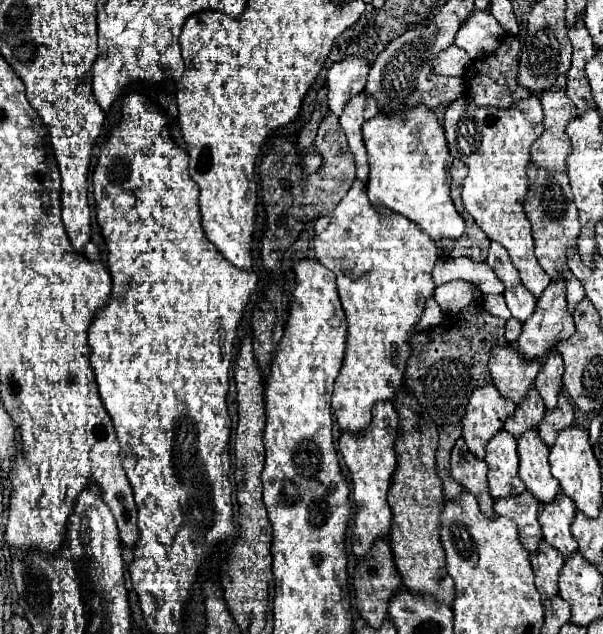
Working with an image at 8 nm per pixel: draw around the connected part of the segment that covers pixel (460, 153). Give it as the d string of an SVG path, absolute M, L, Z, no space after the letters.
M531 94L527 100L517 102L515 108L507 108L507 110L497 110L491 106L475 106L475 104L469 104L465 98L459 98L459 100L451 102L445 112L445 136L447 136L449 152L453 158L463 160L469 168L469 174L463 182L463 204L465 204L467 212L475 218L477 226L483 228L487 238L501 244L509 252L509 256L523 280L523 286L535 298L539 298L543 294L543 290L549 286L551 278L537 264L537 258L533 254L535 248L533 248L533 238L531 238L531 224L525 216L523 200L529 192L527 166L531 162L531 146L541 134L543 134L543 108L541 108L539 96L535 96L535 94Z

